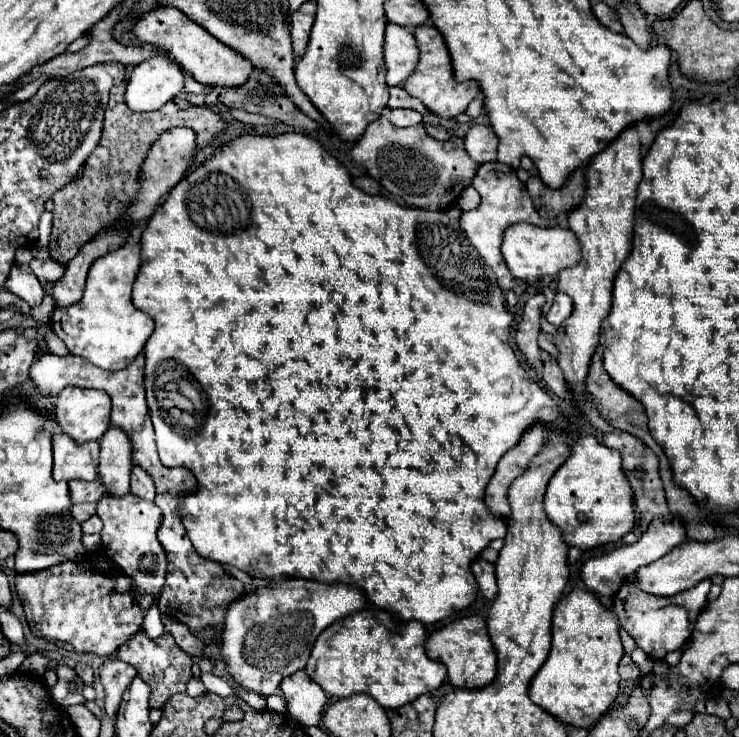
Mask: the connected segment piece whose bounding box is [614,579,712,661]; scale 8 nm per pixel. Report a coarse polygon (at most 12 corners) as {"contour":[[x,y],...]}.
{"contour":[[628,579],[614,595],[622,627],[662,661],[692,635],[712,581],[672,597]]}

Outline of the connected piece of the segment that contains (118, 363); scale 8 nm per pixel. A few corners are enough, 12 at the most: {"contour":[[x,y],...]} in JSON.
{"contour":[[140,247],[96,259],[84,295],[56,307],[72,355],[118,371],[154,321],[132,305]]}

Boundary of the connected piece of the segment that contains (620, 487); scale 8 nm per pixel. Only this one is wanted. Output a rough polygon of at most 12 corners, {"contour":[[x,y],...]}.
{"contour":[[564,429],[570,457],[544,495],[568,545],[636,525],[622,455]]}

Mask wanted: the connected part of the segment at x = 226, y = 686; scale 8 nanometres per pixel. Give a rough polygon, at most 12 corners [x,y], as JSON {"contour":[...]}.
{"contour":[[202,673],[202,683],[216,695],[236,697],[228,681]]}

